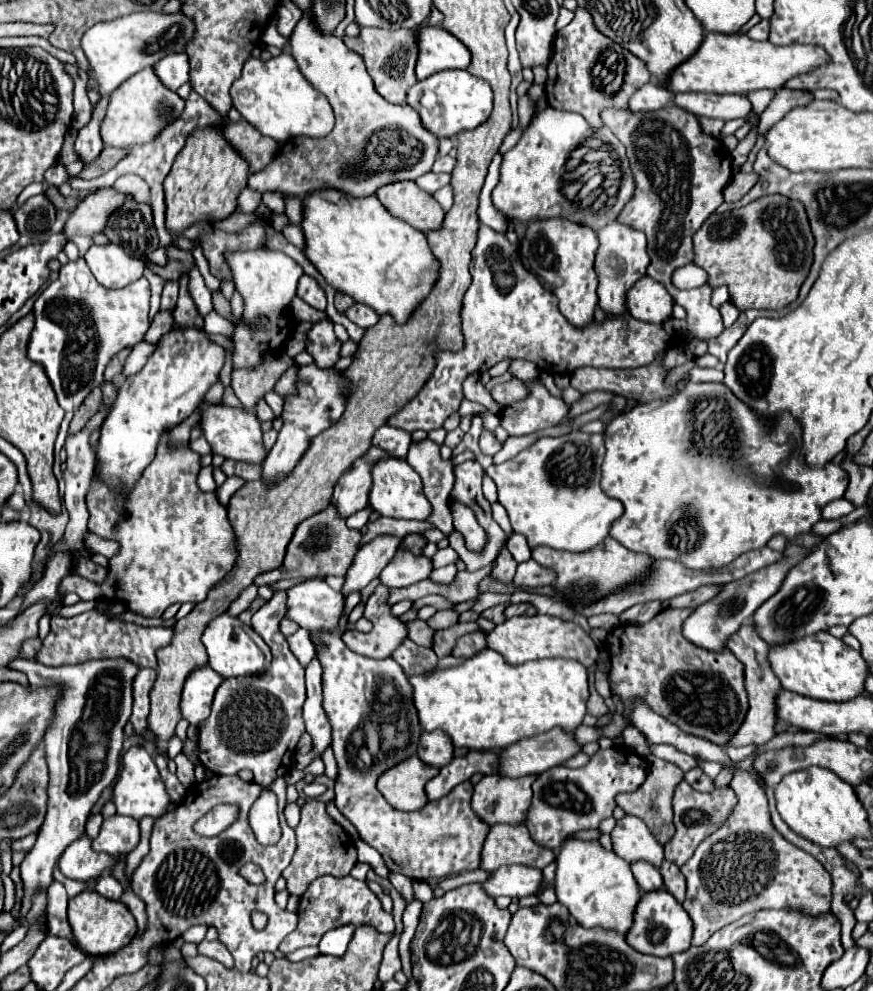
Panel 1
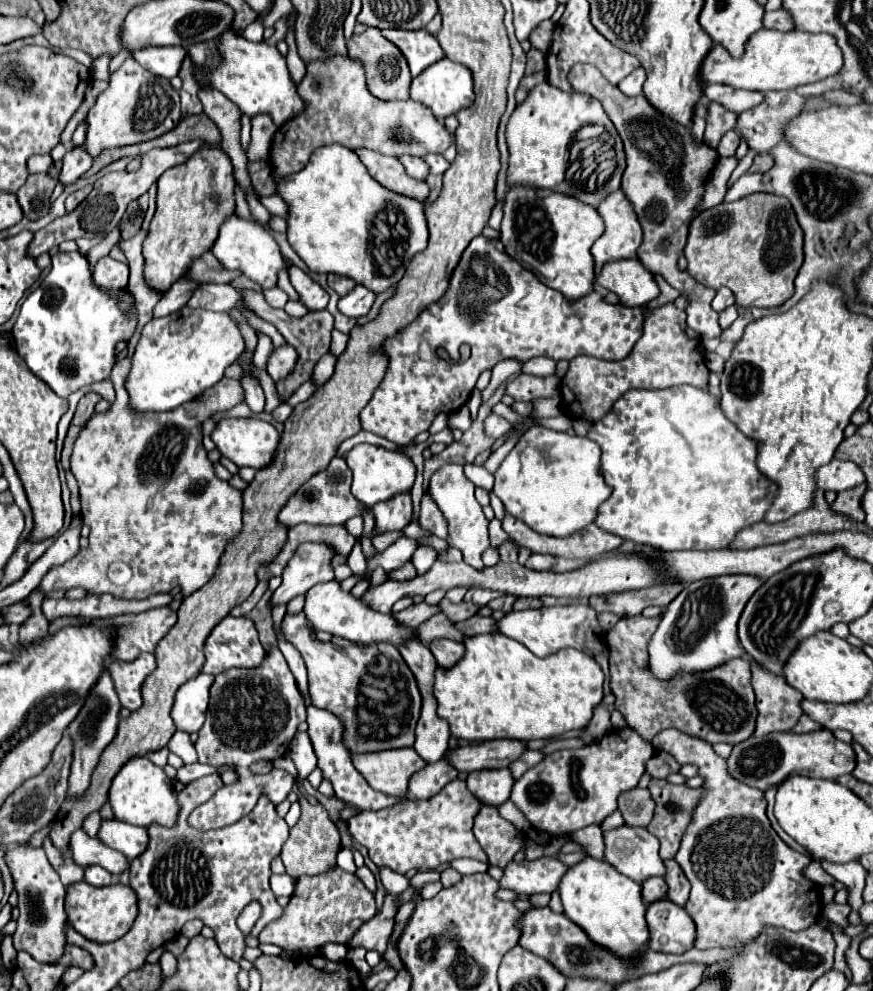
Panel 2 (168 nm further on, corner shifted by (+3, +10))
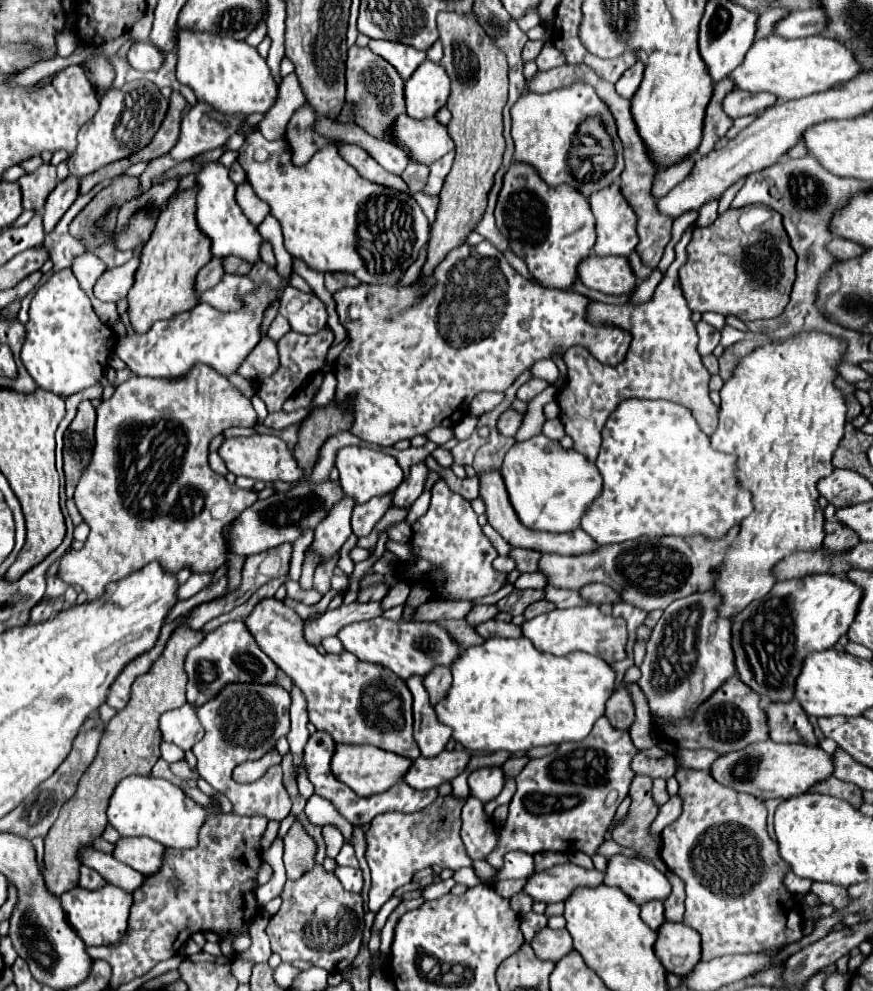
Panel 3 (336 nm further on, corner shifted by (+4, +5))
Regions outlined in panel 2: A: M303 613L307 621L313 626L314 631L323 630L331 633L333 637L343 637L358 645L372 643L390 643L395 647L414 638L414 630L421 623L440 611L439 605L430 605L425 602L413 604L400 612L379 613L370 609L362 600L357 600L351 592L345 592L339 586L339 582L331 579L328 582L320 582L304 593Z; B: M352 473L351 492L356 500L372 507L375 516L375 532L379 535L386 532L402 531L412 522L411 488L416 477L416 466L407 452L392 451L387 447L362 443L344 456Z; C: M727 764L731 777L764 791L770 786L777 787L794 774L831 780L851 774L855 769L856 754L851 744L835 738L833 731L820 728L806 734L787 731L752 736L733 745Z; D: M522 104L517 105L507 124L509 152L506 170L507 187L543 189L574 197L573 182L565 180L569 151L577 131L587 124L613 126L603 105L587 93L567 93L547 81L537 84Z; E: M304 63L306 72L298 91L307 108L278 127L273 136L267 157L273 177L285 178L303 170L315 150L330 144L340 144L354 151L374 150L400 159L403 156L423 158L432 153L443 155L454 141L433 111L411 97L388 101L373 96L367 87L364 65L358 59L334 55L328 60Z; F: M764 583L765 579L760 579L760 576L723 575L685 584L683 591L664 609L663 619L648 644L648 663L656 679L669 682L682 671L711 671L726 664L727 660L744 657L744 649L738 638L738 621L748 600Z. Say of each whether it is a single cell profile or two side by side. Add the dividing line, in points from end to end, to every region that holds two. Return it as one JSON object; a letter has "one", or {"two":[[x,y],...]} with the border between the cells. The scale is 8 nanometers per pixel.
{"A":{"two":[[391,613],[390,615],[399,624],[413,631]]},"B":{"two":[[409,493],[399,493],[393,498],[377,502],[371,506]]},"C":"one","D":"one","E":"one","F":"one"}

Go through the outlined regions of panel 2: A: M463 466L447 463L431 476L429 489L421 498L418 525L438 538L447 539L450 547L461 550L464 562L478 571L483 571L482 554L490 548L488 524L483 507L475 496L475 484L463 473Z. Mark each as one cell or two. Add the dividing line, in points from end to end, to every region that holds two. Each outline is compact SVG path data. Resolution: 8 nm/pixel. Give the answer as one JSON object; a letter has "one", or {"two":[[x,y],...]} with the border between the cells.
{"A":{"two":[[428,490],[431,498],[446,520],[446,538]]}}

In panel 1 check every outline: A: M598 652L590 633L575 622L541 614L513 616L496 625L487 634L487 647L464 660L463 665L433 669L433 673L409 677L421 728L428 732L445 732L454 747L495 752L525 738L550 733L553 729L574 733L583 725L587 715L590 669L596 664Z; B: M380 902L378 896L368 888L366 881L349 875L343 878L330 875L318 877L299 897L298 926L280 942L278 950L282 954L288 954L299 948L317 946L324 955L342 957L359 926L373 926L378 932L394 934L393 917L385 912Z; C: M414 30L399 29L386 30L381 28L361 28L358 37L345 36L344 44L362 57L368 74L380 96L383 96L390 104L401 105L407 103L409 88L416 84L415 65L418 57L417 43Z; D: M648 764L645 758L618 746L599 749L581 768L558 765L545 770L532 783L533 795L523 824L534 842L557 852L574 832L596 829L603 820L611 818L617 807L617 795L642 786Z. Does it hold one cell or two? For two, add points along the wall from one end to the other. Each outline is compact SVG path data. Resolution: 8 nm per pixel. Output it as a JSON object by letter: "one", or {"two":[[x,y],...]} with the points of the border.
{"A":{"two":[[487,647],[495,649],[513,664],[531,659],[561,657],[575,659],[589,670]]},"B":{"two":[[356,927],[353,924],[346,924],[330,929],[319,940],[317,946]]},"C":"one","D":"one"}

